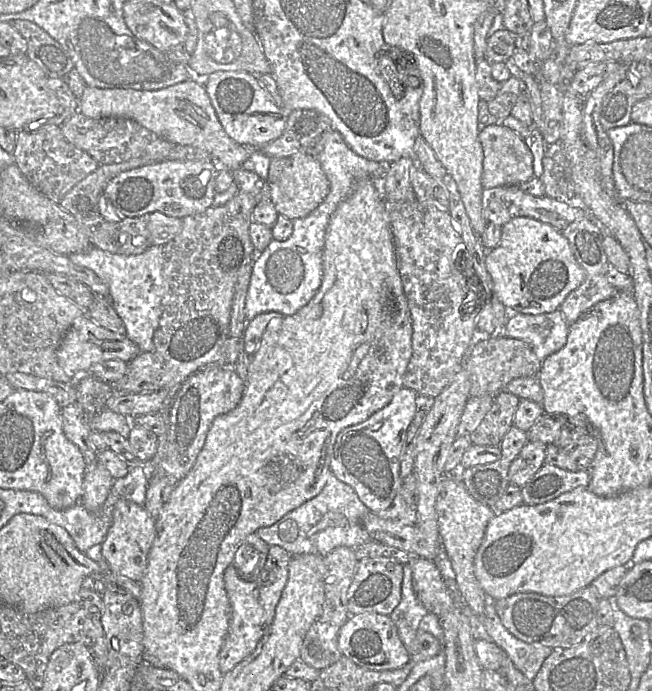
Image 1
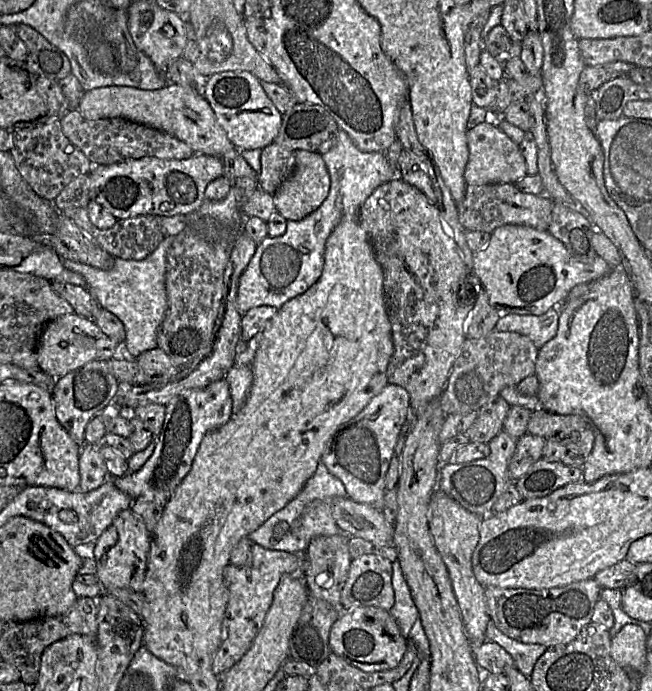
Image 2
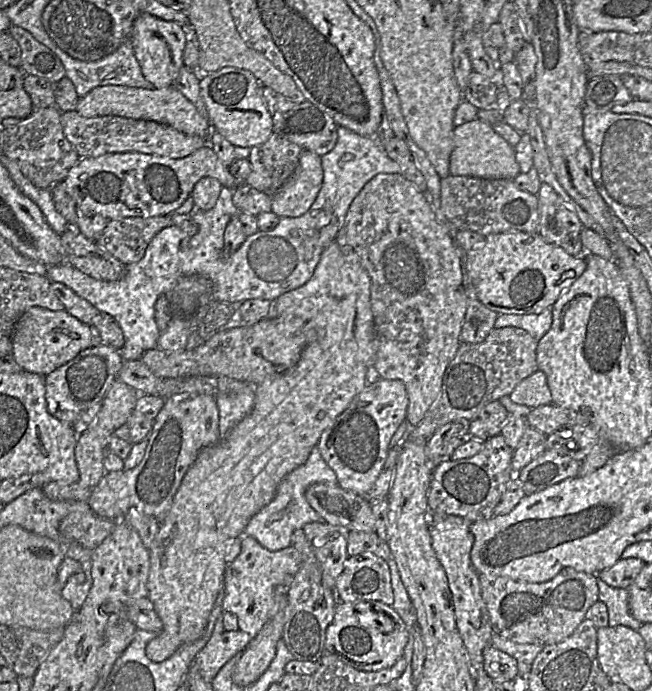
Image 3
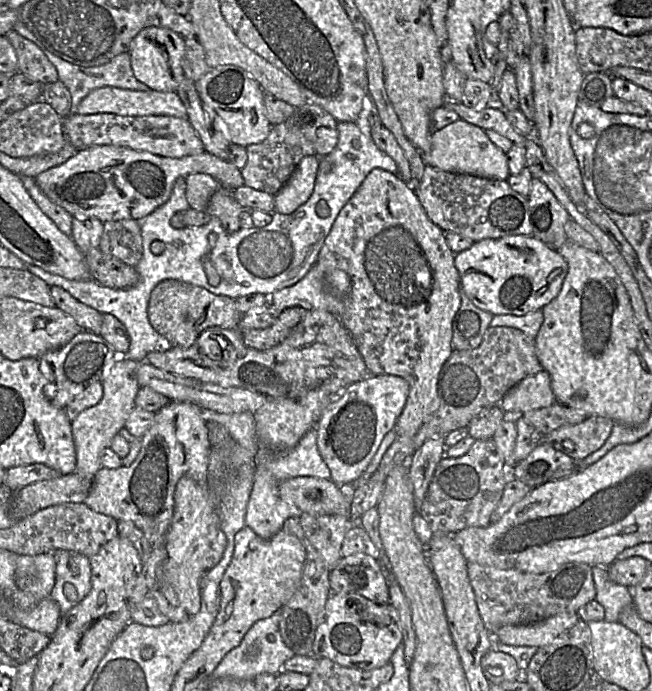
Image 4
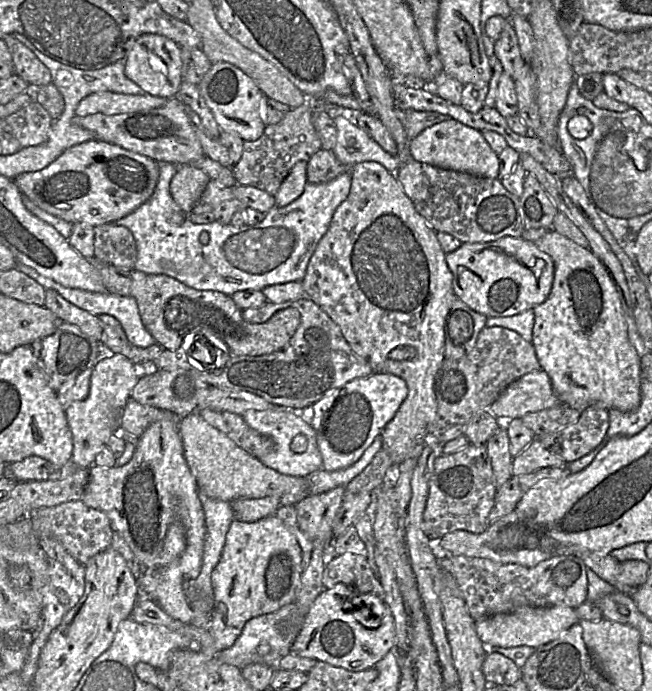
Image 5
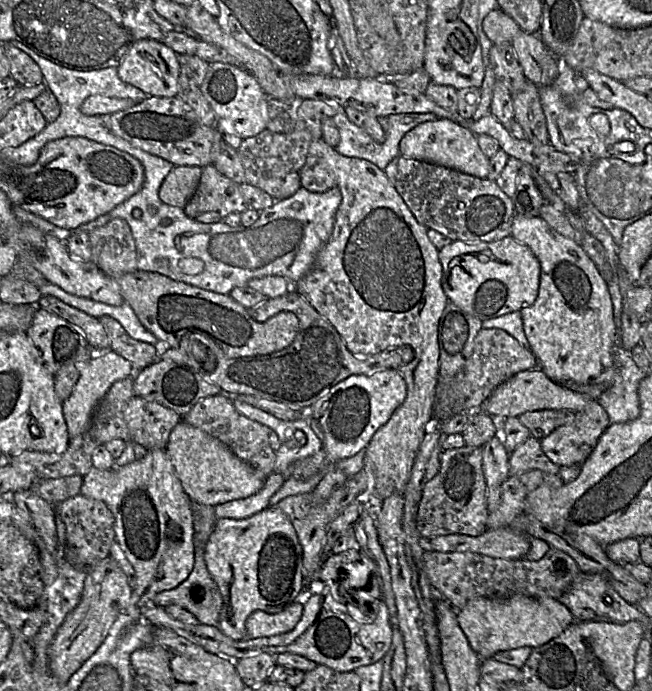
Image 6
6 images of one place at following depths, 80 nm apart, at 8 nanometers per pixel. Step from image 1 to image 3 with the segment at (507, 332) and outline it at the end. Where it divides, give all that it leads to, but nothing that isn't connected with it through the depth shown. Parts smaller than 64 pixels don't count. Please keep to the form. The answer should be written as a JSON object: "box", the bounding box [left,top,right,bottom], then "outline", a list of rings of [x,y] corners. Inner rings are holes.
{"box":[494,308,552,341],"outline":[[[546,308],[540,313],[526,315],[499,314],[494,327],[519,327],[527,331],[535,340],[539,341],[549,331],[552,321],[552,309]]]}

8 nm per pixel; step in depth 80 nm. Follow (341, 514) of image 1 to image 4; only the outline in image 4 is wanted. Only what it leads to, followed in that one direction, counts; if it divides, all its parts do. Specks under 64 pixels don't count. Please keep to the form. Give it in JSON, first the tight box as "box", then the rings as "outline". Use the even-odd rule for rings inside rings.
{"box":[245,427,332,539],"outline":[[[316,427],[309,430],[300,442],[289,450],[276,450],[259,442],[252,491],[246,509],[245,524],[263,539],[270,539],[282,530],[284,522],[290,517],[300,517],[303,513],[294,503],[284,500],[279,493],[279,482],[301,476],[332,480],[331,473],[317,446]]]}

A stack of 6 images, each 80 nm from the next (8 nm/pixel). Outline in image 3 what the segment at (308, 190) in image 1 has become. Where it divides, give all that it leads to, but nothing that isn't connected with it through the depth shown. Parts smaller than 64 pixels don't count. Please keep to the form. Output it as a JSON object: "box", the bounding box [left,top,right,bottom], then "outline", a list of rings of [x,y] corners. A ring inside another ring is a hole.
{"box":[271,151,321,217],"outline":[[[303,151],[292,177],[272,196],[271,211],[279,217],[299,217],[313,205],[321,189],[321,156]]]}

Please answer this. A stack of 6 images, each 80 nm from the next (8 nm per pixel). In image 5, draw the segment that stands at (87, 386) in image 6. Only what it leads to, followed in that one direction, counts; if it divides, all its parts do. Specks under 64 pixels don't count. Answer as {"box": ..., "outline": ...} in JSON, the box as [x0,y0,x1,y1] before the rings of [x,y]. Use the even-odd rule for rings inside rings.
{"box":[65,353,141,469],"outline":[[[115,353],[99,361],[91,372],[90,389],[86,399],[74,401],[65,408],[73,440],[72,461],[82,469],[94,465],[99,450],[120,428],[123,409],[140,377],[141,364],[134,364],[122,354]]]}

